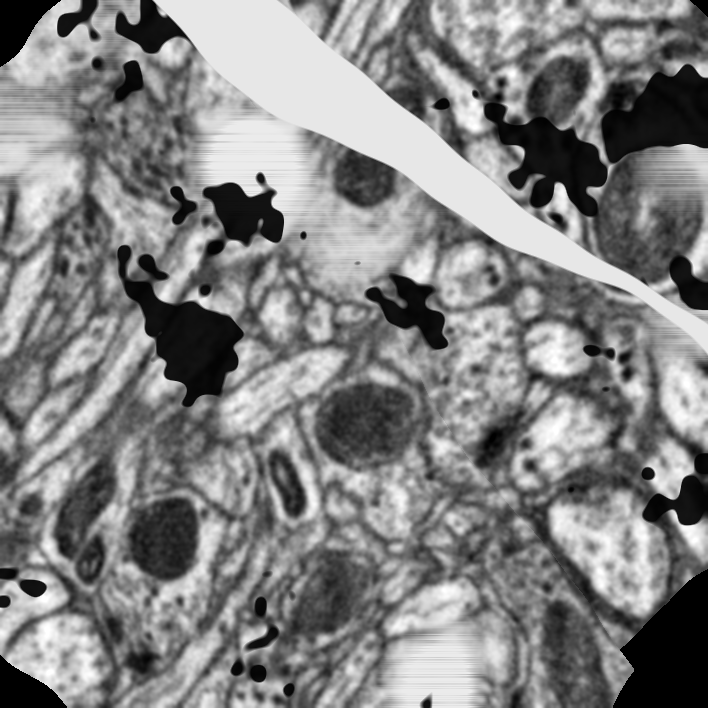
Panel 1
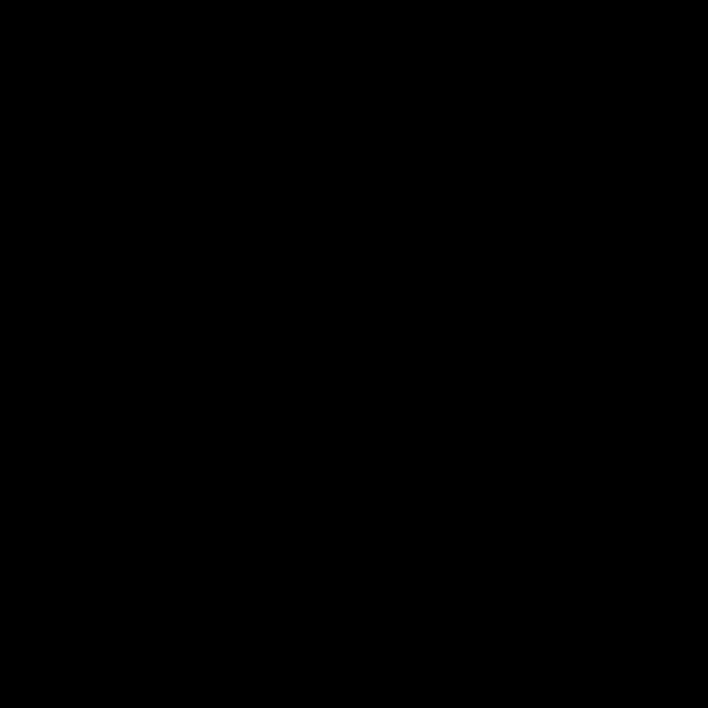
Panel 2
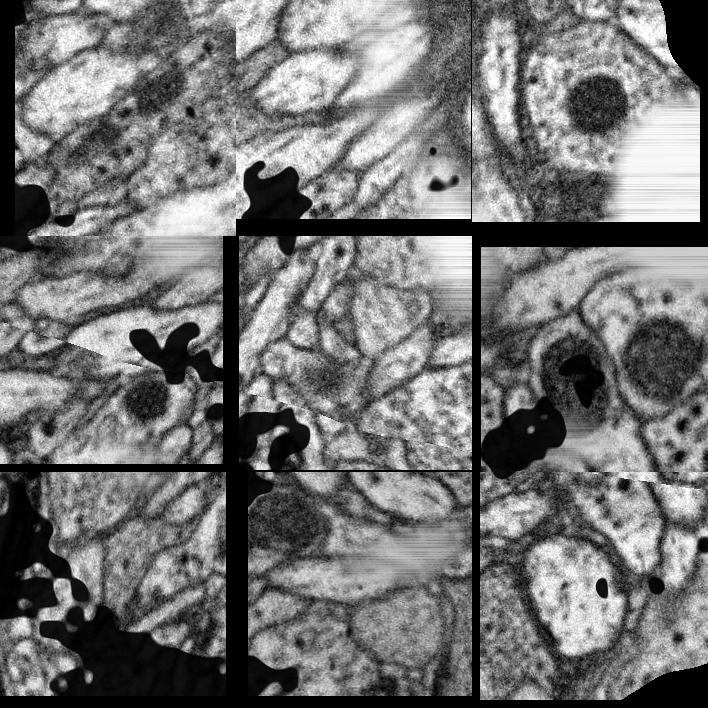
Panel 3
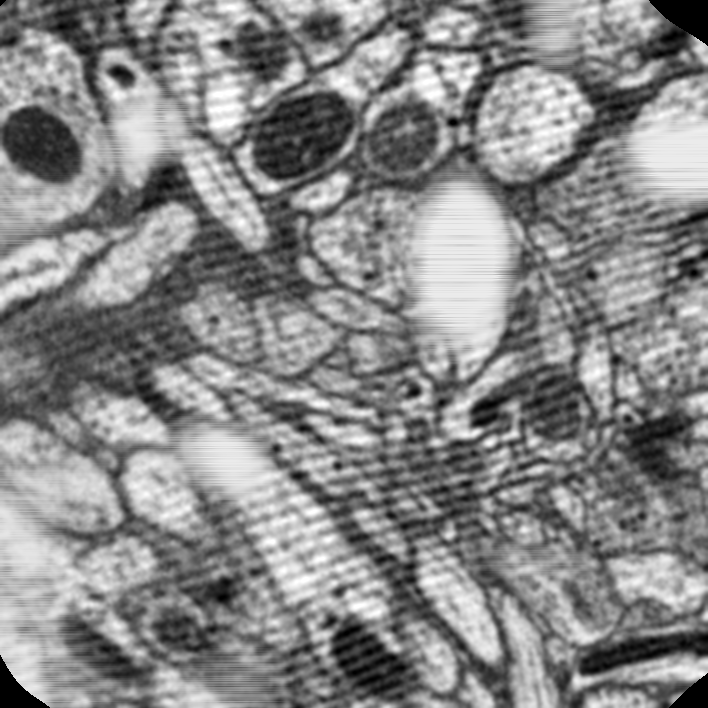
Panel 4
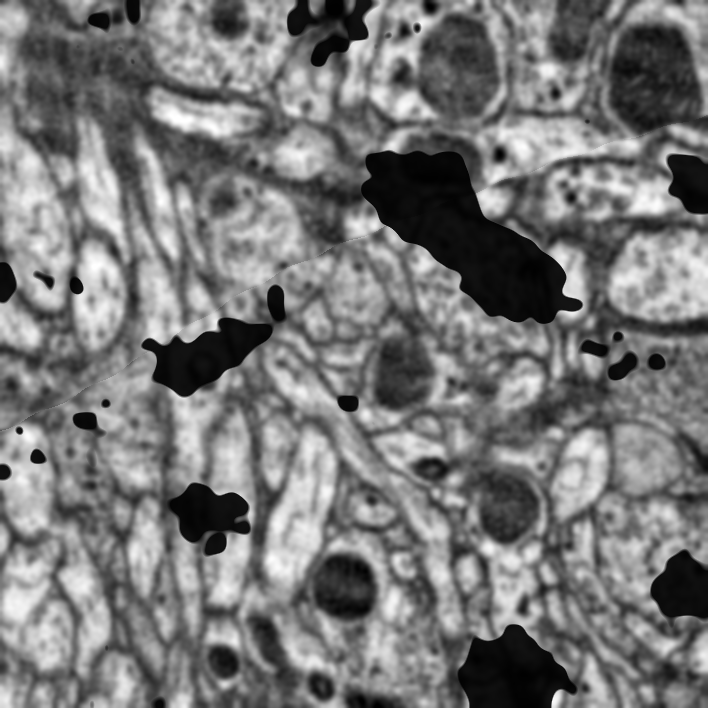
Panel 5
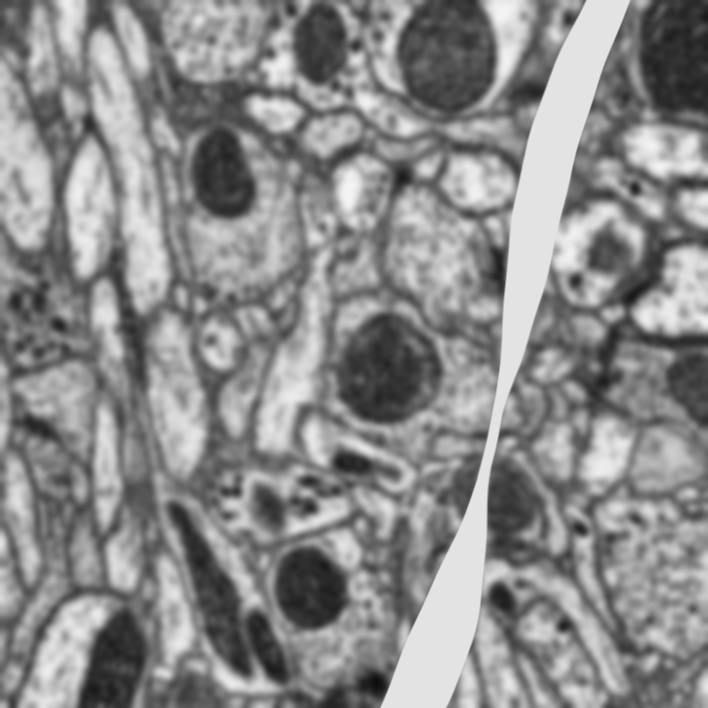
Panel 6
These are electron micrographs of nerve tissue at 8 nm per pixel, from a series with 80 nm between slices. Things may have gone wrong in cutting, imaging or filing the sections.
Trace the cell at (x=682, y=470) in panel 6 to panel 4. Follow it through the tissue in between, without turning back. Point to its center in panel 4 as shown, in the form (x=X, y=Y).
(x=624, y=280)

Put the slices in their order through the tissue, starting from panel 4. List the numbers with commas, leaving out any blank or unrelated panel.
4, 3, 5, 1, 6

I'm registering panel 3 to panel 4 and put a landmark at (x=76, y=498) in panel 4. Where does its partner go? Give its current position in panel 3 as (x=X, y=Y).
(x=315, y=17)

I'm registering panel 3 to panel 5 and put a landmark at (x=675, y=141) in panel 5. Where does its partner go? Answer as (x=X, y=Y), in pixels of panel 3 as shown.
(x=699, y=559)

